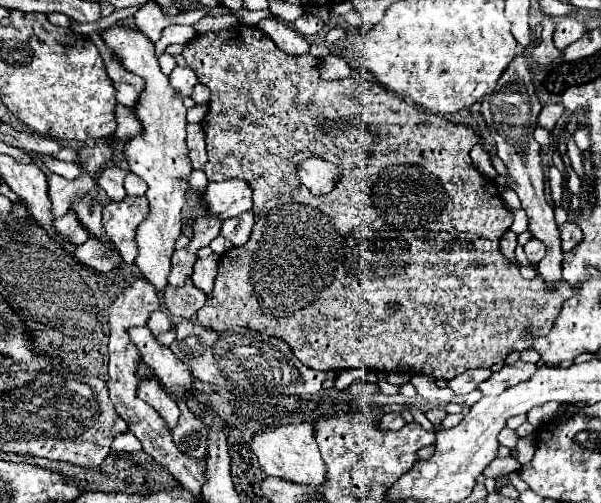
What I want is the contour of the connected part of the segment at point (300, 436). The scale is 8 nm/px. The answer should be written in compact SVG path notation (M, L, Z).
M281 425L277 429L267 429L263 433L257 433L251 441L253 453L259 459L261 469L269 477L281 477L291 483L299 485L323 485L327 481L327 467L323 465L315 435L313 435L313 425Z

